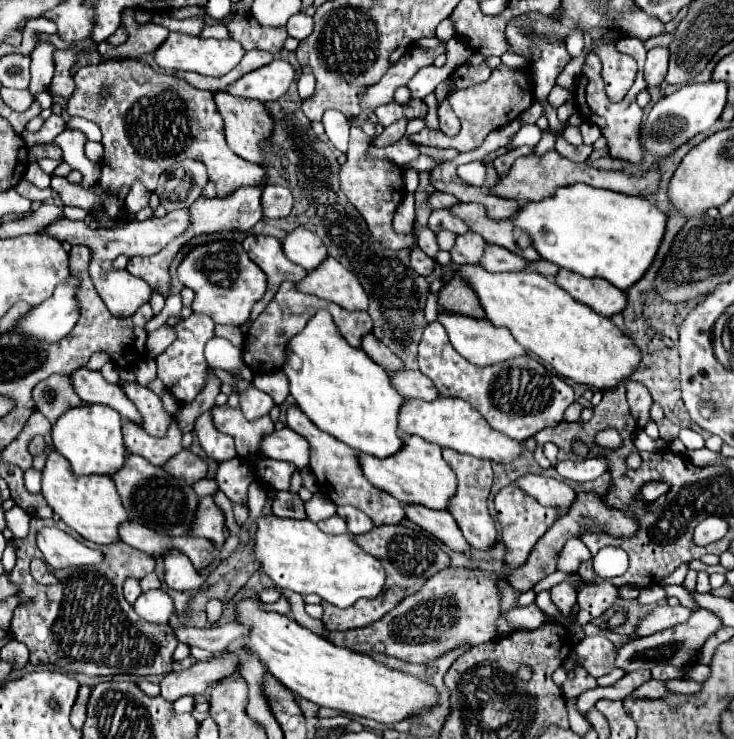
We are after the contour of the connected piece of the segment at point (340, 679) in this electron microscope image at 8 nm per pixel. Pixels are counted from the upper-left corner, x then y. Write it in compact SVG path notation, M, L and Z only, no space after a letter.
M242 597L236 603L234 621L242 621L250 627L250 633L244 637L246 651L258 655L260 663L284 687L320 707L340 709L348 715L368 717L380 723L396 723L436 703L436 689L432 685L412 675L392 671L370 655L336 647L288 615L266 611L258 597Z

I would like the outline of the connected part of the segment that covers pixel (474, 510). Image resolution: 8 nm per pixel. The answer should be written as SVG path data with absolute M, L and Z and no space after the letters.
M444 449L442 457L446 459L450 469L458 477L458 489L454 493L454 499L450 499L450 507L448 507L450 515L456 519L460 531L464 533L464 539L472 547L476 547L476 549L492 547L498 541L496 527L494 527L494 521L492 521L492 517L488 513L488 505L486 505L486 499L488 499L490 487L492 487L492 463L484 461L484 459L476 459L472 455L456 453L452 449Z

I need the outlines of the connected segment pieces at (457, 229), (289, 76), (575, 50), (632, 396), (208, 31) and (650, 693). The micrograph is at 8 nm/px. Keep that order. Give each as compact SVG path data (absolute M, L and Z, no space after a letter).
M440 209L440 211L432 211L430 219L428 219L428 227L438 233L442 229L448 229L448 231L454 231L454 233L466 233L468 227L454 215L450 215L448 209Z
M274 59L266 67L260 67L258 71L250 71L242 79L238 79L234 85L228 87L232 95L238 97L250 97L258 101L274 101L282 97L290 83L294 81L296 67L284 59Z
M578 31L572 33L570 39L566 39L566 49L568 49L570 57L576 59L582 53L582 49L584 49L584 35L580 35Z
M628 381L626 383L626 395L628 395L630 411L632 411L634 419L638 421L638 427L644 427L646 421L650 419L650 415L648 415L648 409L650 409L650 403L652 403L650 391L638 381Z
M206 25L200 37L216 37L216 39L228 39L230 33L224 25Z
M650 679L650 681L646 681L642 687L638 687L636 691L634 691L634 697L648 697L648 699L656 699L656 697L664 697L666 695L666 687L664 687L664 683L662 681L656 681L656 679Z

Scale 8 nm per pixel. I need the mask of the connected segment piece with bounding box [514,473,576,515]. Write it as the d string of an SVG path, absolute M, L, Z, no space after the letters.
M526 473L514 481L524 493L538 499L542 505L558 505L560 513L564 515L570 503L576 499L576 491L566 483L552 477Z

